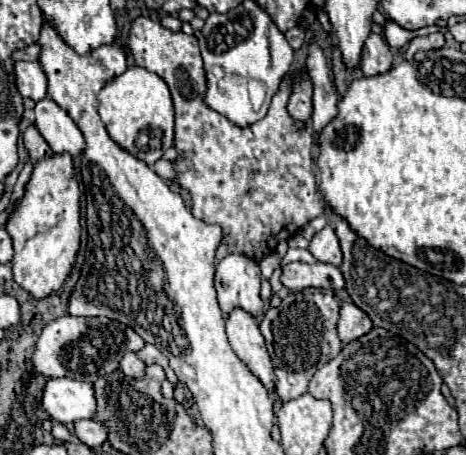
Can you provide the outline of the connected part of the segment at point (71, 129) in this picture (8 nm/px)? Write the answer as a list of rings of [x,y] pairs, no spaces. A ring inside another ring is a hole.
[[[44,97],[34,107],[36,129],[46,139],[54,153],[70,153],[72,157],[84,151],[84,135],[70,119],[70,115],[56,105],[50,97]]]

